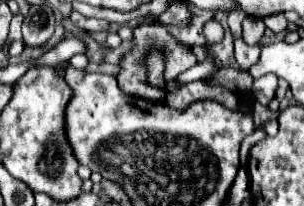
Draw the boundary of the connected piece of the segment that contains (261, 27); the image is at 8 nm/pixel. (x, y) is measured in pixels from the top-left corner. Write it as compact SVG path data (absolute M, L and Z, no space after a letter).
M246 17L242 23L243 33L242 38L247 45L257 45L261 41L261 37L265 32L265 24L262 19L255 19L254 17Z

